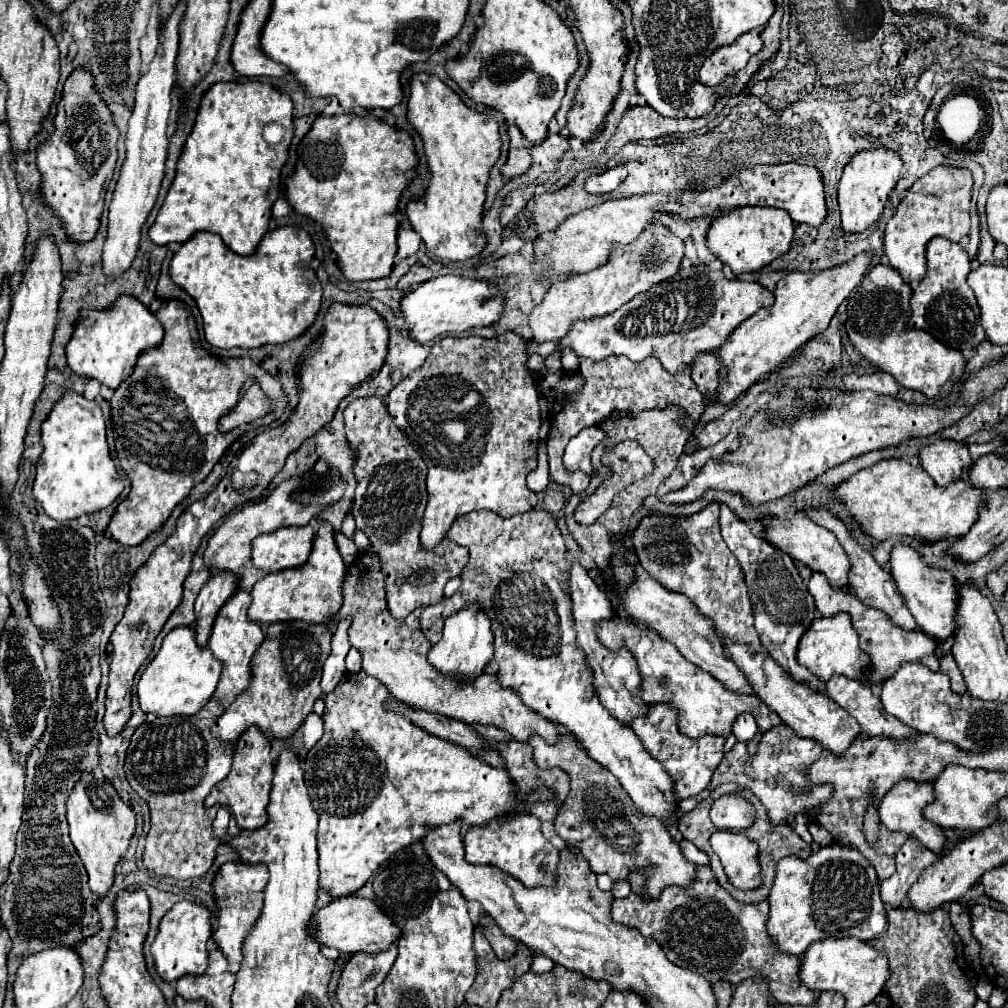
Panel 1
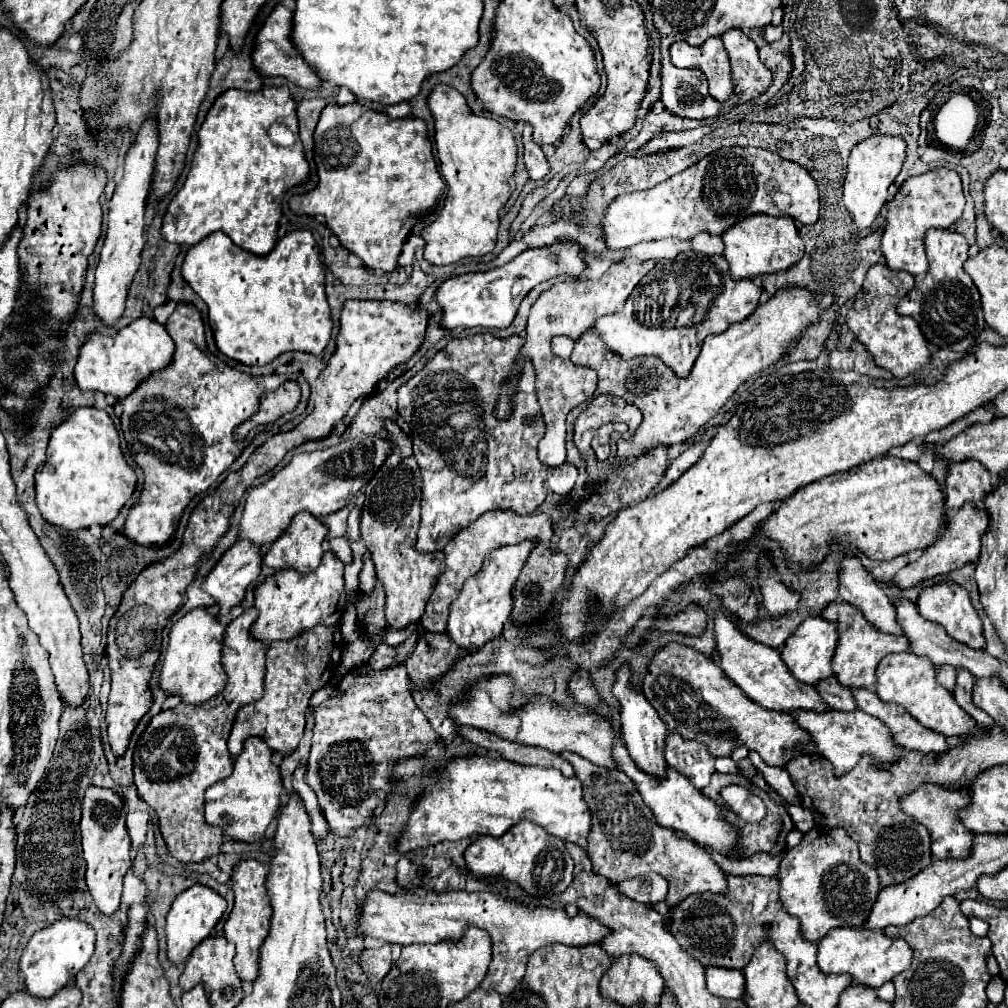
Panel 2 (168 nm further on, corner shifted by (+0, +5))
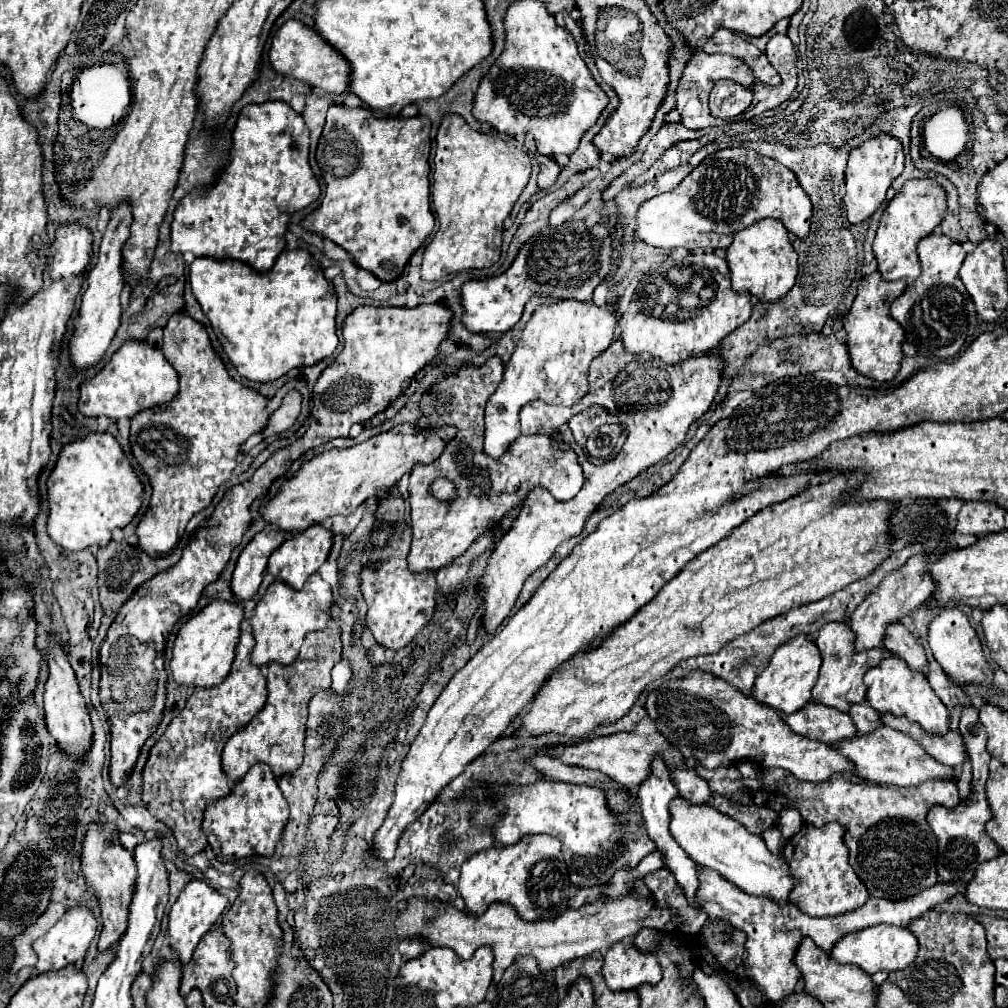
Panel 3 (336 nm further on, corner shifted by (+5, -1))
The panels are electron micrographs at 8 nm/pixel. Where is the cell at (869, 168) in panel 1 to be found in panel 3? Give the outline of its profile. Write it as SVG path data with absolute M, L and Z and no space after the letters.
M880 134L872 140L866 140L858 148L850 152L846 166L846 194L844 194L844 210L852 224L858 224L870 218L878 206L886 200L886 190L904 170L904 152L898 138L890 134Z

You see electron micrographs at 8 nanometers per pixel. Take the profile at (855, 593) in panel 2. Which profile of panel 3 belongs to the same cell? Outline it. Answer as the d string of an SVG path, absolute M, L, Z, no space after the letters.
M902 624L888 626L886 638L884 638L884 648L890 654L902 658L910 666L910 670L920 672L920 674L928 674L928 660L926 660L924 648Z

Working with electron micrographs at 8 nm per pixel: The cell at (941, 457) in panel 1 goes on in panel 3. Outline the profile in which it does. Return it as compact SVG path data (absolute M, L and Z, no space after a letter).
M964 502L962 510L958 512L956 528L962 534L972 534L972 536L1002 532L1004 514L1006 510L992 502Z

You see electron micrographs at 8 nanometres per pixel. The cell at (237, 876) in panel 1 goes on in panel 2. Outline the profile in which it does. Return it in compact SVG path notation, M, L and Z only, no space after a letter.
M239 860L233 866L231 872L231 888L235 894L235 906L225 920L225 938L227 942L233 942L237 948L237 954L233 958L235 970L239 978L253 982L257 976L257 958L259 958L259 946L263 944L267 930L269 930L269 918L271 918L271 904L269 896L265 892L265 876L267 876L267 866L257 862L257 860Z

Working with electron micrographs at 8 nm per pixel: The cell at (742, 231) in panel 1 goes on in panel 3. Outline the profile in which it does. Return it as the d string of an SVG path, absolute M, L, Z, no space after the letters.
M758 220L734 236L728 248L728 268L732 274L732 288L748 292L760 302L778 302L794 286L798 264L796 252L788 238L788 230L778 220Z

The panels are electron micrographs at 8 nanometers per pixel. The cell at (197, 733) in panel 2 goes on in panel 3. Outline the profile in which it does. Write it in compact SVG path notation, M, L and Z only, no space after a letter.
M244 632L236 646L230 674L218 686L192 690L186 708L170 722L158 744L152 748L142 774L142 798L146 808L174 832L178 846L186 856L202 852L208 844L202 830L204 810L212 802L230 794L230 782L220 764L224 744L238 730L248 726L266 704L266 678L260 668L250 662L252 648L254 636Z

